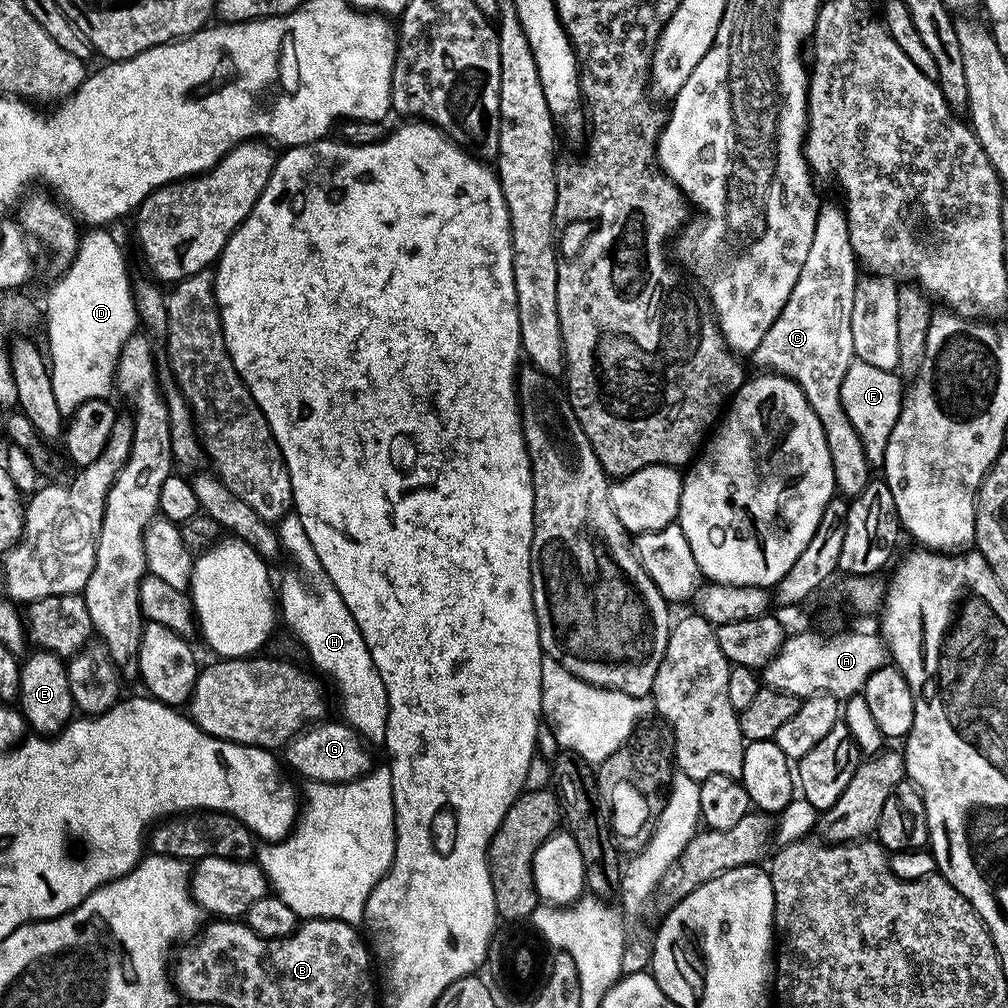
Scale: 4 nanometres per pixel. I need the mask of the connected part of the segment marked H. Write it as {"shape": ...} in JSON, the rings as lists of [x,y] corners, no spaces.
{"shape":[[[289,514],[279,521],[278,544],[283,551],[284,548],[288,551],[289,558],[300,571],[300,576],[296,572],[286,573],[284,581],[278,584],[278,612],[283,623],[284,620],[288,623],[297,642],[308,651],[311,667],[321,677],[329,676],[336,683],[340,691],[340,708],[344,711],[343,723],[359,732],[369,745],[383,745],[388,721],[386,686],[374,666],[374,658],[362,638],[362,630],[358,630],[346,602],[342,602],[338,590],[325,576],[299,516]]]}

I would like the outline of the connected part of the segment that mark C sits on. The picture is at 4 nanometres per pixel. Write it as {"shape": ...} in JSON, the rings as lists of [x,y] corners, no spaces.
{"shape":[[[839,203],[828,204],[825,208],[823,205],[816,214],[814,242],[810,242],[806,262],[802,262],[802,274],[798,274],[798,282],[794,282],[794,290],[790,290],[790,298],[786,298],[786,306],[782,306],[782,314],[774,318],[774,326],[766,330],[766,338],[762,338],[762,342],[758,342],[758,346],[750,354],[750,360],[760,367],[757,369],[789,376],[806,394],[806,402],[810,402],[826,434],[830,458],[834,466],[837,493],[845,498],[857,496],[870,479],[868,455],[862,446],[860,436],[846,418],[846,410],[842,406],[840,397],[842,378],[846,378],[846,370],[850,370],[852,361],[856,359],[852,329],[854,290],[858,279],[856,267],[858,268],[858,261],[850,246],[848,217],[844,215],[843,207]]]}

